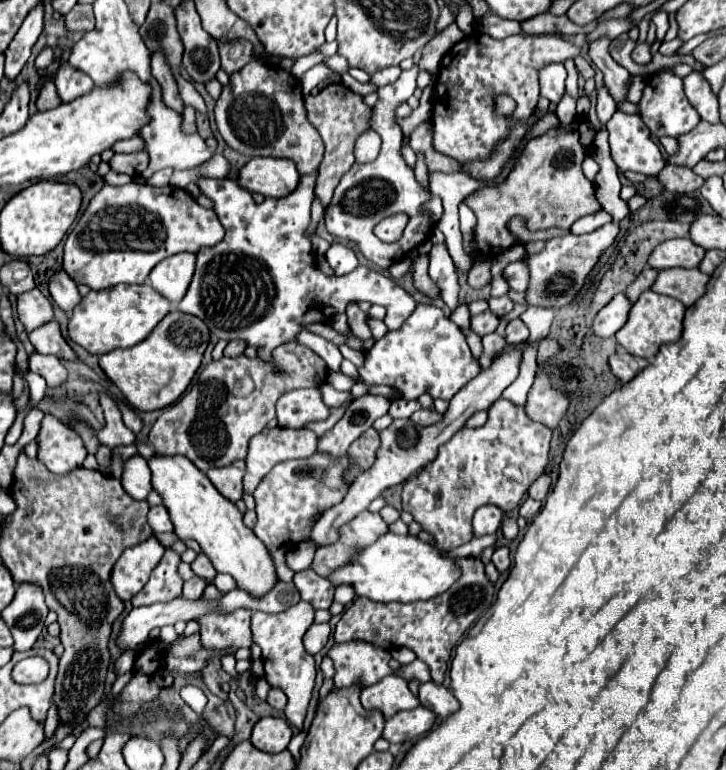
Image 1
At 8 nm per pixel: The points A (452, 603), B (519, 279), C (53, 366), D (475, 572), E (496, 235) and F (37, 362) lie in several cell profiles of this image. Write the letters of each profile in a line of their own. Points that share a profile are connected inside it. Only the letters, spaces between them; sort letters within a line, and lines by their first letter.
A D
B
C F
E

